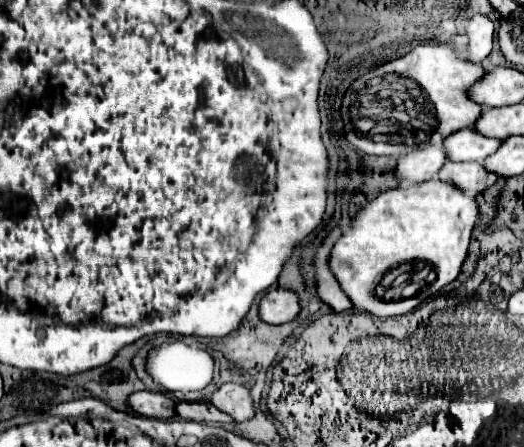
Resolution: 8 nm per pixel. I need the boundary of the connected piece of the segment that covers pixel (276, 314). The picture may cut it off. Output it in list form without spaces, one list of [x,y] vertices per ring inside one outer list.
[[[271,289],[263,299],[259,307],[259,315],[263,321],[279,325],[297,319],[301,313],[301,299],[295,291],[285,289]]]

